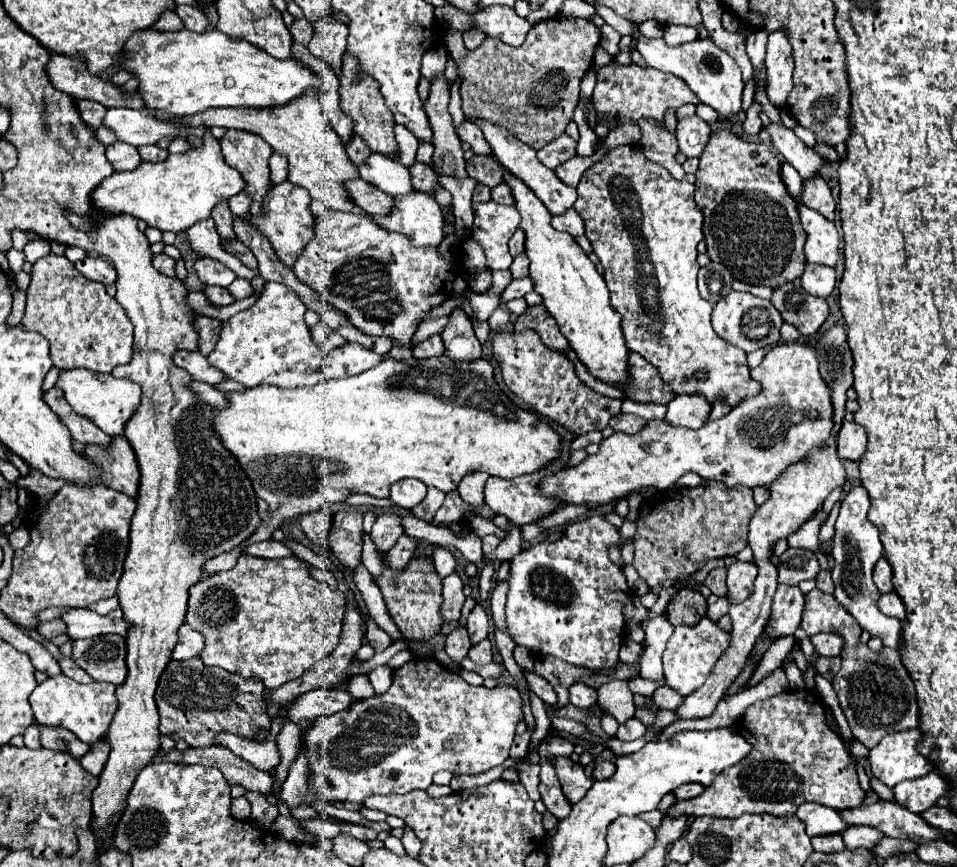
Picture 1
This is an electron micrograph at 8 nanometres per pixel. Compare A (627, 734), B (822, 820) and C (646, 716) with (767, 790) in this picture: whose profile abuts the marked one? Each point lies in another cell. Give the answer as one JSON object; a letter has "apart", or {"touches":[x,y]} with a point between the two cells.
{"A":"apart","B":{"touches":[819,803]},"C":"apart"}

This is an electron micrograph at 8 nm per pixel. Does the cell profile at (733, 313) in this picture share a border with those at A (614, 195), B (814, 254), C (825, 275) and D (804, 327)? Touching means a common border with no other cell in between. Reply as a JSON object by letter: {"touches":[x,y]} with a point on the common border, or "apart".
{"A":{"touches":[722,337]},"B":"apart","C":"apart","D":{"touches":[777,310]}}

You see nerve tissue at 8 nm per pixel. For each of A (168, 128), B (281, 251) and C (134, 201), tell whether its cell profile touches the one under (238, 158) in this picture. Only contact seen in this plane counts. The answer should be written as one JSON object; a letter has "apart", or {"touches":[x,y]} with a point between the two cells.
{"A":"apart","B":{"touches":[261,203]},"C":{"touches":[231,166]}}

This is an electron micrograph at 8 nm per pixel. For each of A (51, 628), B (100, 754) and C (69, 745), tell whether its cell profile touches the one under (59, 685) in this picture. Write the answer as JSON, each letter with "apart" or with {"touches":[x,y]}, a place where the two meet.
{"A":"apart","B":{"touches":[98,739]},"C":{"touches":[64,728]}}

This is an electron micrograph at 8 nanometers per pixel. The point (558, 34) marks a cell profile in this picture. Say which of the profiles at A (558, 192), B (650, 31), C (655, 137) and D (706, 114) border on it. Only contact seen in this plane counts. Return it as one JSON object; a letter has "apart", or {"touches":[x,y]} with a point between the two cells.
{"A":{"touches":[507,131]},"B":"apart","C":"apart","D":"apart"}

